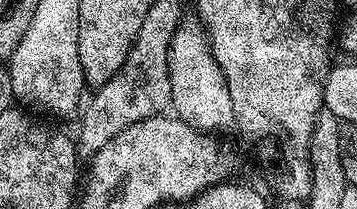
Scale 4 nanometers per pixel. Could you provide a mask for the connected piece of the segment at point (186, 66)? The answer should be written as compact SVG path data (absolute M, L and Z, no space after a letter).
M180 28L174 37L169 52L169 74L172 80L171 109L175 117L199 130L199 133L213 133L218 128L233 129L235 123L232 98L227 82L215 57L210 52L209 39L199 30Z

